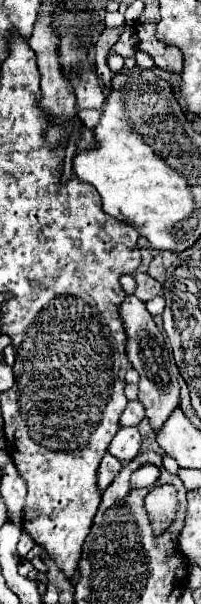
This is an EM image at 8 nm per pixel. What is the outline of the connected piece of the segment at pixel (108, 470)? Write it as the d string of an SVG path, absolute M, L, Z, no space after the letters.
M105 454L103 460L101 460L101 466L99 466L99 478L97 478L97 484L101 490L105 490L109 486L109 482L117 476L117 472L121 470L121 462L113 456L113 454Z

